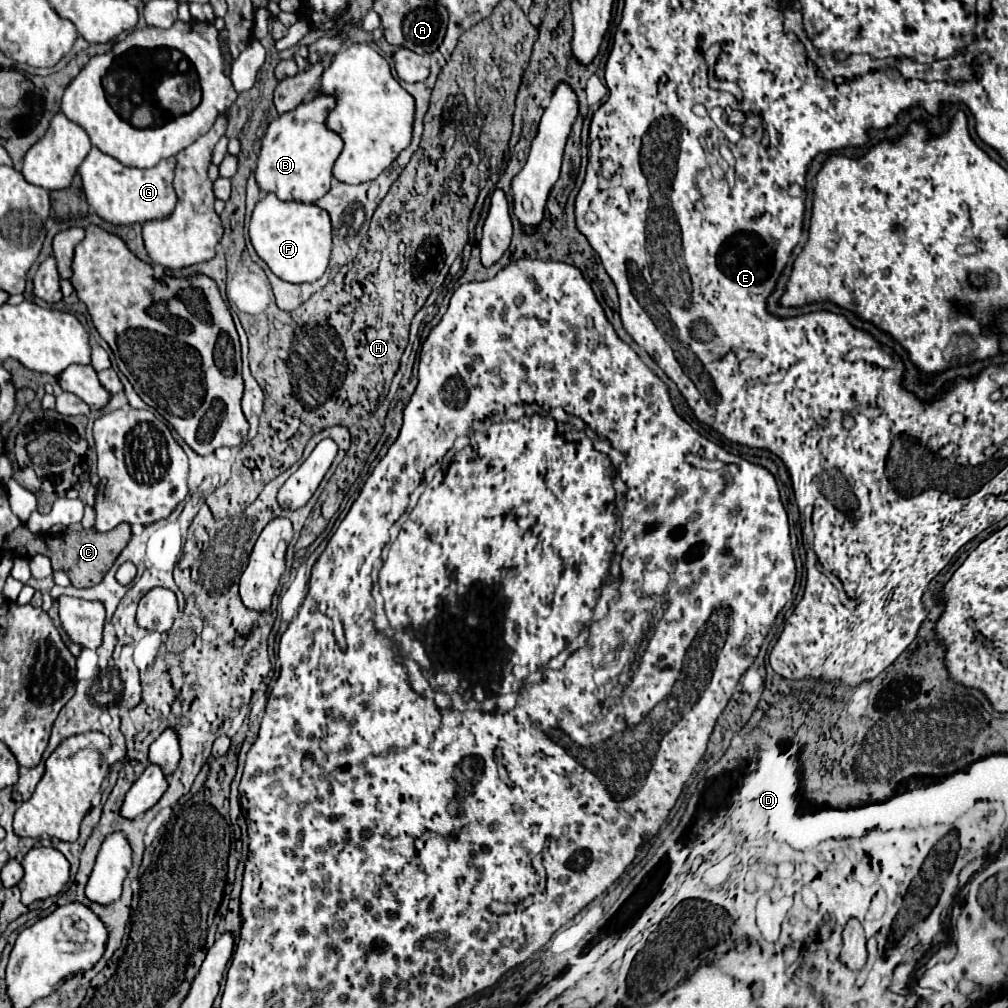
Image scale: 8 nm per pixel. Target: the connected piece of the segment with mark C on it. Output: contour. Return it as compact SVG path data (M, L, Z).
M120 523L108 533L100 533L94 527L82 529L74 533L30 533L26 525L20 525L16 531L12 531L4 541L4 557L34 557L34 555L48 555L52 561L54 571L64 571L70 577L70 583L74 587L92 587L104 579L108 569L112 567L114 559L120 555L120 551L130 541L130 525Z

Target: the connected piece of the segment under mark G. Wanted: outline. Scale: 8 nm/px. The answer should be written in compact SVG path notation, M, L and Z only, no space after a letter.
M92 147L92 151L82 161L78 173L82 177L86 199L90 207L98 213L98 217L102 217L112 225L134 225L152 219L164 219L174 211L178 201L172 185L174 167L176 167L176 159L170 157L170 159L162 159L152 169L134 169L122 165L114 157Z

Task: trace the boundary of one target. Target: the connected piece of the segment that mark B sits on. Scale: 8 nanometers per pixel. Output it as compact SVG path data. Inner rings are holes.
M318 95L268 125L254 175L264 193L274 193L280 201L300 203L316 203L328 193L332 183L332 165L342 151L342 139L326 127L326 115L332 107L332 97Z

